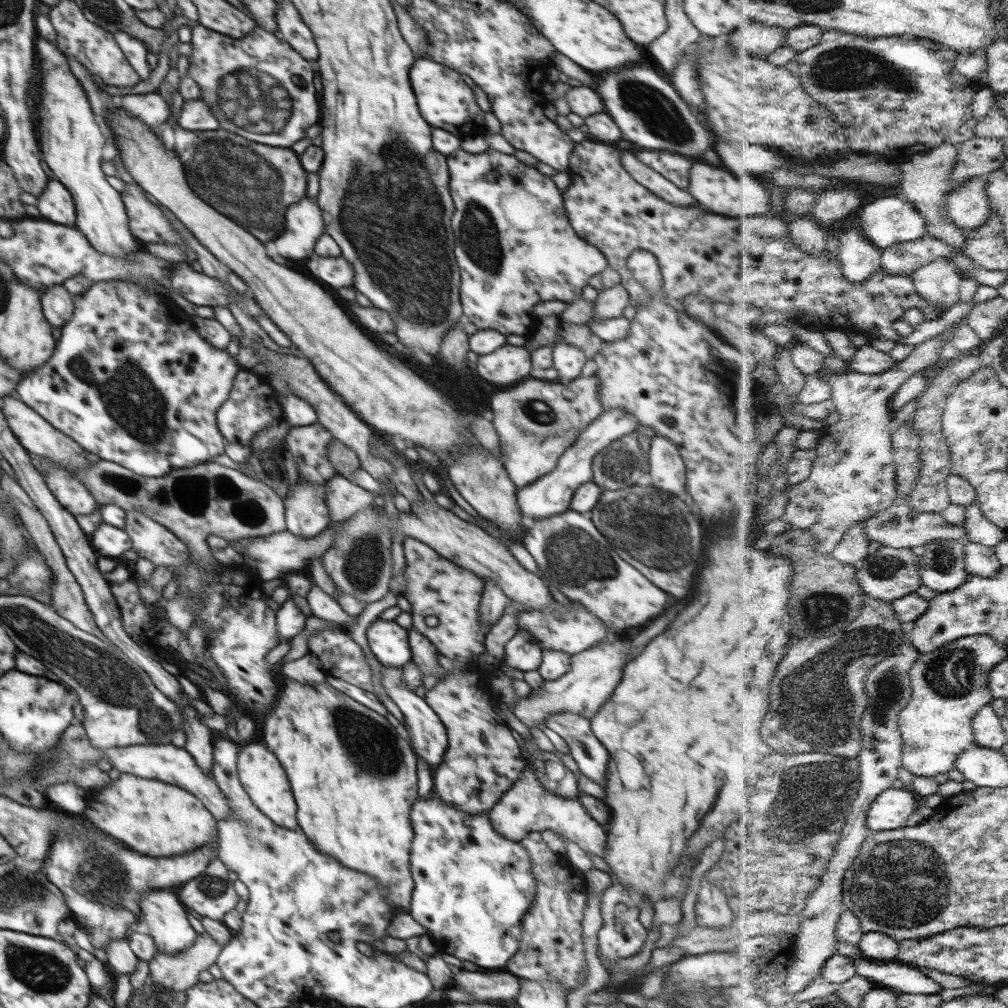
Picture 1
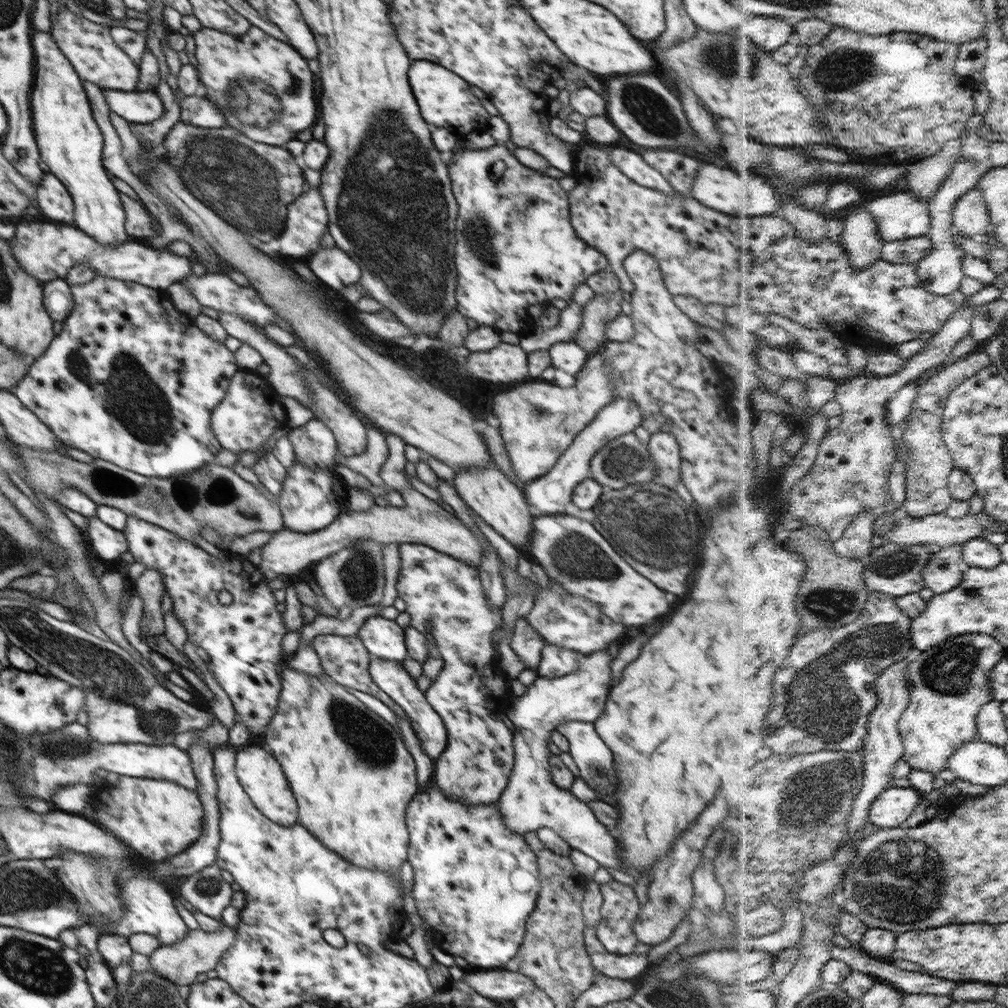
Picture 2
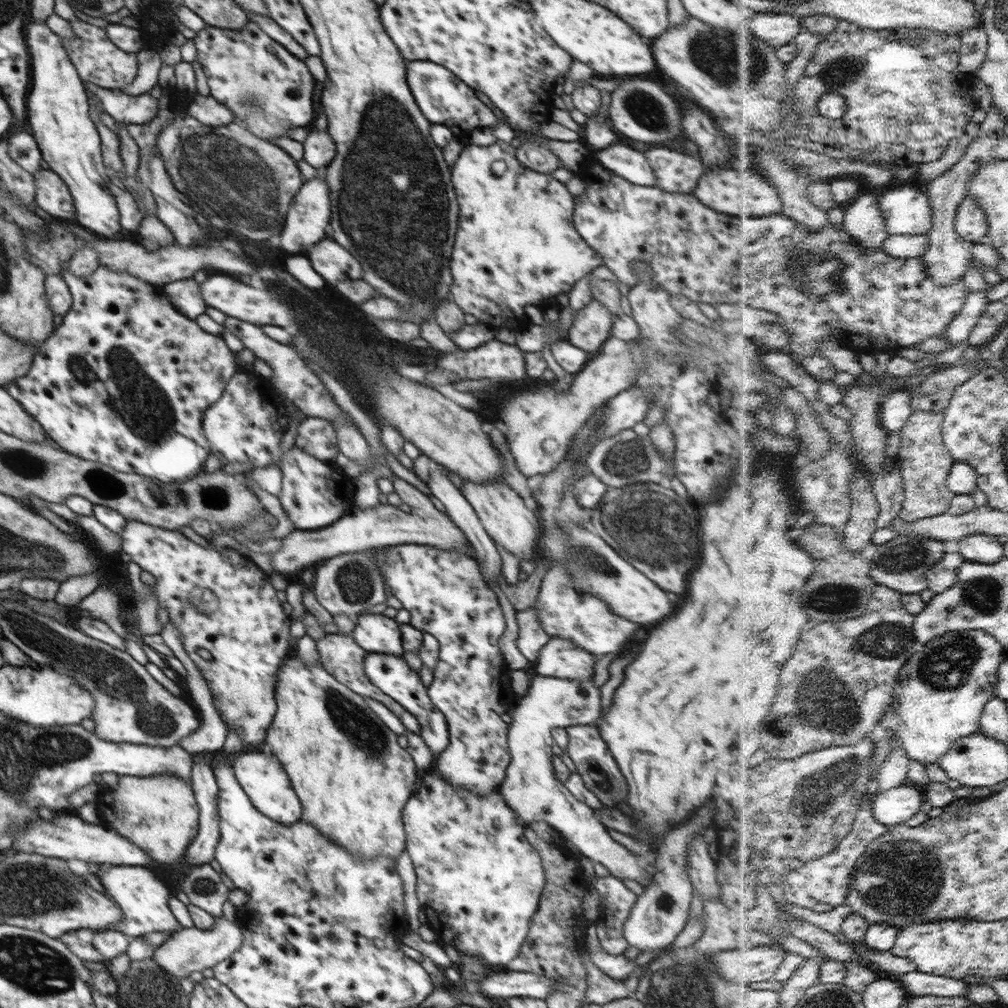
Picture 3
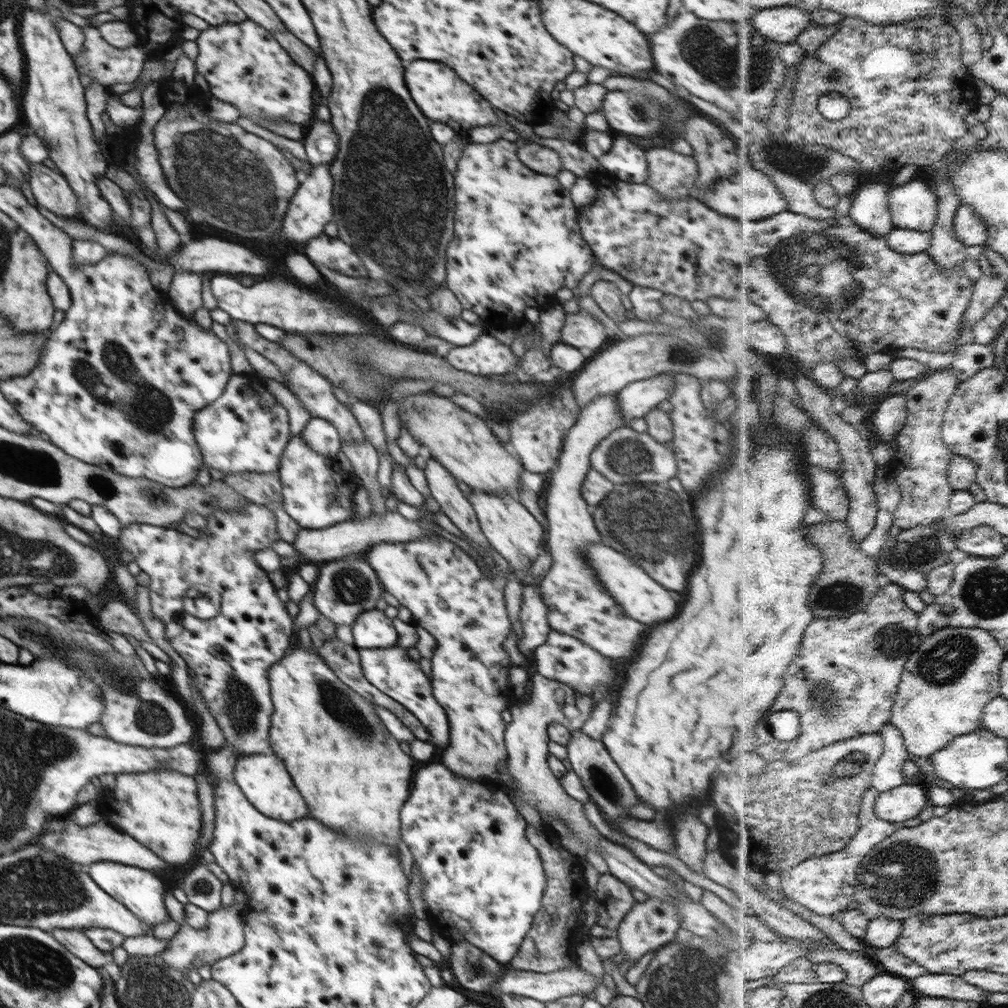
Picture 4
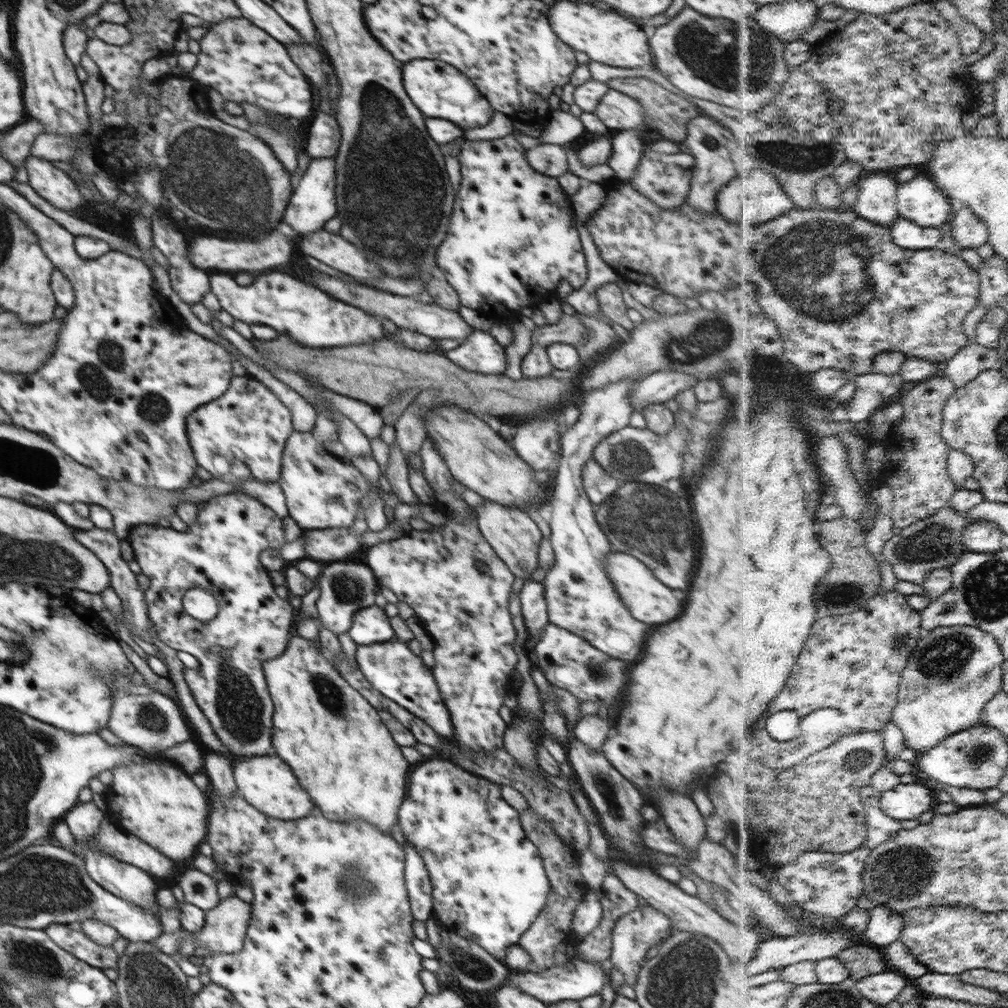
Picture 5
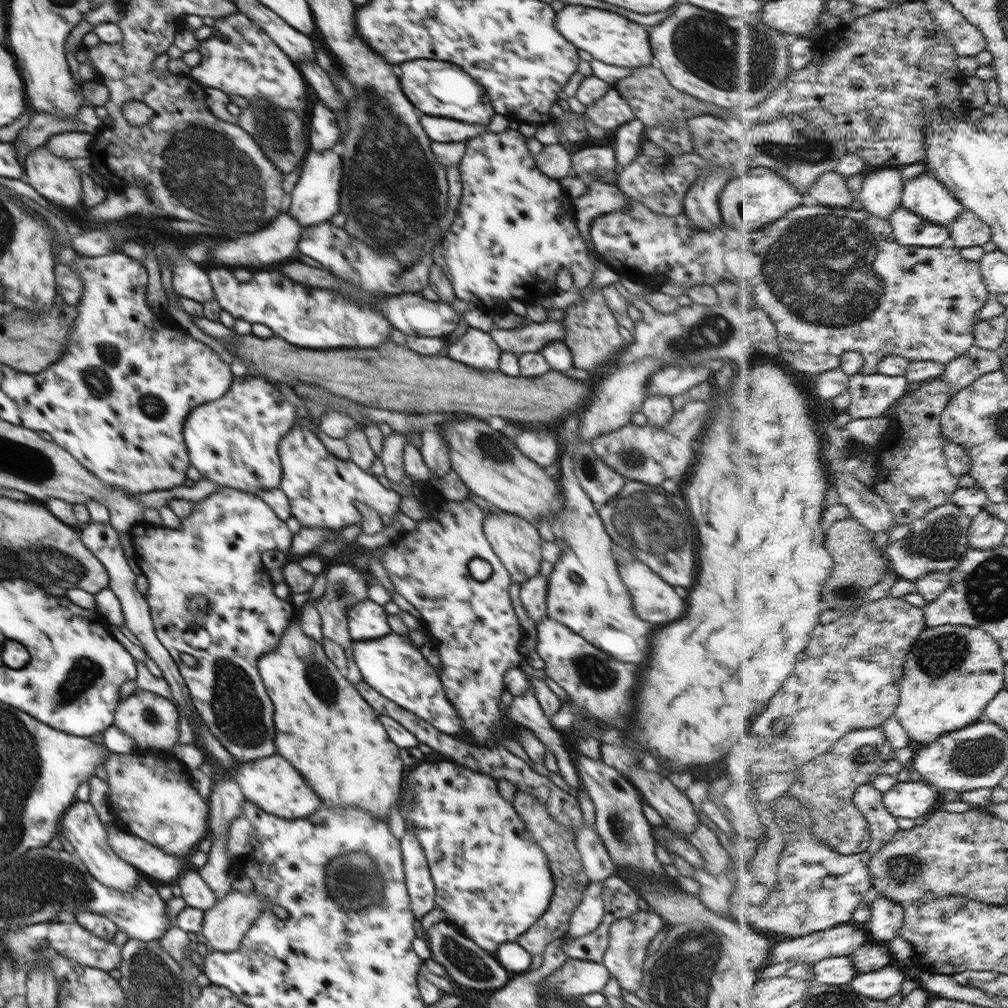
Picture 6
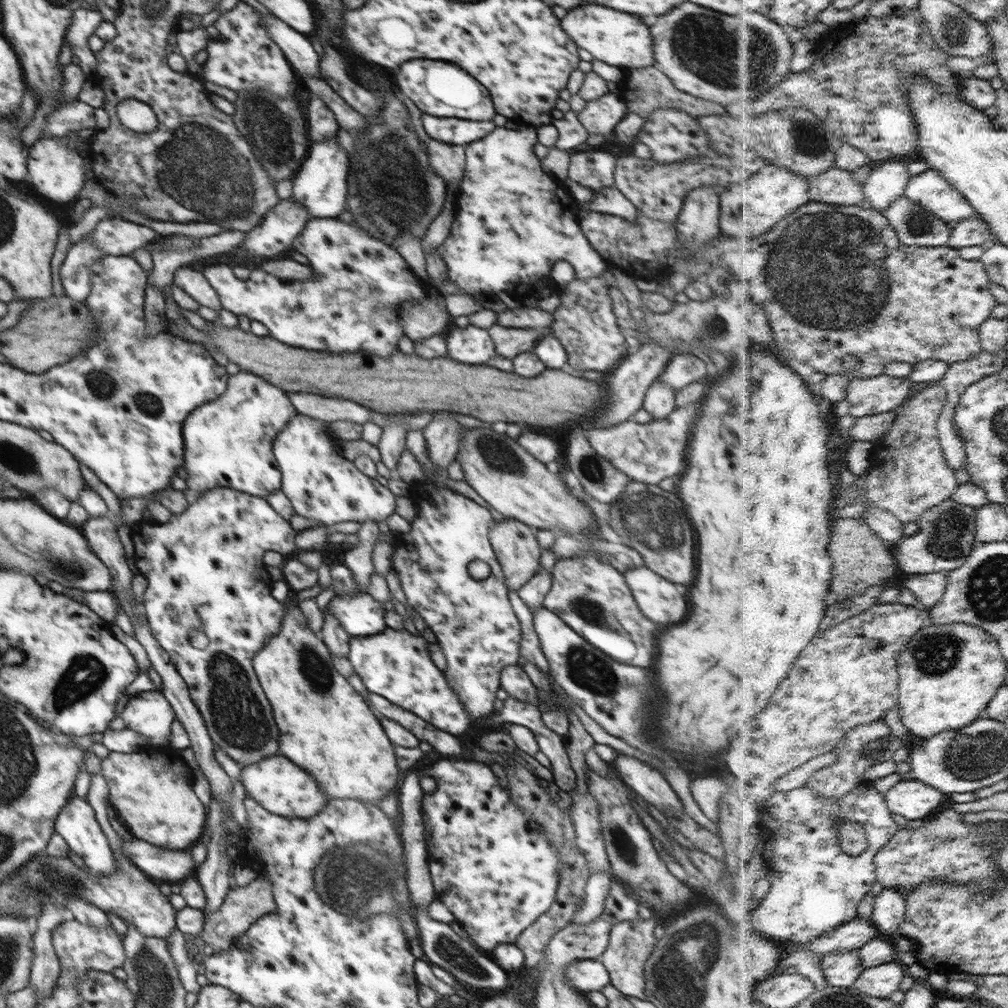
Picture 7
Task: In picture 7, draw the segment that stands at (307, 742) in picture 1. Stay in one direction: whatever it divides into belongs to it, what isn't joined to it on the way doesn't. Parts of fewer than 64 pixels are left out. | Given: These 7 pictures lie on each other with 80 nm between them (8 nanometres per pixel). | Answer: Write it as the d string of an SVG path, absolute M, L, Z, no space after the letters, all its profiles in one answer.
M290 601L282 602L283 619L280 632L271 636L252 660L253 670L271 705L282 736L278 740L280 752L300 768L306 768L326 792L328 800L350 798L380 805L382 798L396 793L399 768L391 740L377 716L364 698L334 668L331 654L319 634L310 630L301 609Z

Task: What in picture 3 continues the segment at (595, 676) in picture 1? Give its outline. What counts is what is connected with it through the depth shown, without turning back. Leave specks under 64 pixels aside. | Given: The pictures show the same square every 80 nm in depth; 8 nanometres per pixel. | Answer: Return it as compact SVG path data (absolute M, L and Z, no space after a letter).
M537 675L531 681L528 692L518 697L508 712L512 717L508 729L511 761L498 792L515 812L517 819L526 823L526 826L533 820L547 822L582 855L606 866L612 876L629 878L648 886L653 877L646 879L644 862L634 852L614 841L596 817L595 810L576 799L555 776L552 753L554 731L563 731L568 726L594 725L600 719L600 700L601 692L593 679L578 682Z

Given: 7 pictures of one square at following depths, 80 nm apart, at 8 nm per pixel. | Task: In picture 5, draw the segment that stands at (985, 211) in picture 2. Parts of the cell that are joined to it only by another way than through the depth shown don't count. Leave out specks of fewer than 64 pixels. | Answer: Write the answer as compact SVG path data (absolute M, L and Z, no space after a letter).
M960 206L953 219L953 236L963 249L978 249L991 238L987 222L972 208Z

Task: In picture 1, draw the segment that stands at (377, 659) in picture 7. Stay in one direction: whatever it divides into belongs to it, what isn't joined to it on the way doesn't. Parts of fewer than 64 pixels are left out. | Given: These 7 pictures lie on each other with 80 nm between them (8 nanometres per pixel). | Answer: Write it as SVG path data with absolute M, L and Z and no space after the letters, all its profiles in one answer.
M381 666L380 673L380 683L382 687L404 715L407 732L409 733L409 742L411 742L415 754L422 760L425 760L426 764L428 764L432 770L436 769L442 762L448 746L447 730L445 729L444 724L424 699L416 695L414 691L410 691L410 689L404 685L402 668Z

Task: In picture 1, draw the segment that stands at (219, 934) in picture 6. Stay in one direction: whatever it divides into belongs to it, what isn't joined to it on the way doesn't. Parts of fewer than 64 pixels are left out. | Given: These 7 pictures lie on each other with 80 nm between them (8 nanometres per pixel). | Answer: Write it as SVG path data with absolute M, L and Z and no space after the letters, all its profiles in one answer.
M199 934L196 942L184 952L177 952L176 954L164 954L163 952L157 952L156 956L148 961L149 964L149 977L148 981L154 986L159 986L163 990L169 990L169 992L180 992L181 990L188 990L197 983L198 974L202 970L208 970L212 964L217 961L220 953L220 944L216 942L208 934Z

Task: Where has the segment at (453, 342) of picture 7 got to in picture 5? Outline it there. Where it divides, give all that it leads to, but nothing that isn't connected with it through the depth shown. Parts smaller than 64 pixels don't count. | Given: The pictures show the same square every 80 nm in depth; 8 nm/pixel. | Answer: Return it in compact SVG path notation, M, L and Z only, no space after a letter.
M474 330L464 343L443 353L456 367L481 375L502 375L506 370L505 348L489 331Z

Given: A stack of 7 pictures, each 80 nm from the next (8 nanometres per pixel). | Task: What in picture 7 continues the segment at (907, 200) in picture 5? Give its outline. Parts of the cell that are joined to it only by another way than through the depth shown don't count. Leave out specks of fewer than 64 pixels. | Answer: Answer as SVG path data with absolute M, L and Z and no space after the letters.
M929 169L914 176L910 180L907 194L912 204L924 204L928 210L950 222L954 229L964 219L981 216L960 189L950 183L946 174L937 169Z

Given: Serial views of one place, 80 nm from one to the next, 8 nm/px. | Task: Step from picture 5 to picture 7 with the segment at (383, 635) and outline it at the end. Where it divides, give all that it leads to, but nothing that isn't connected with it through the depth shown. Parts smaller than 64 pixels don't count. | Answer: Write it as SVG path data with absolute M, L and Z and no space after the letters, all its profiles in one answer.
M365 591L335 596L329 602L328 609L351 637L378 634L387 627L387 611L383 603L376 601Z

